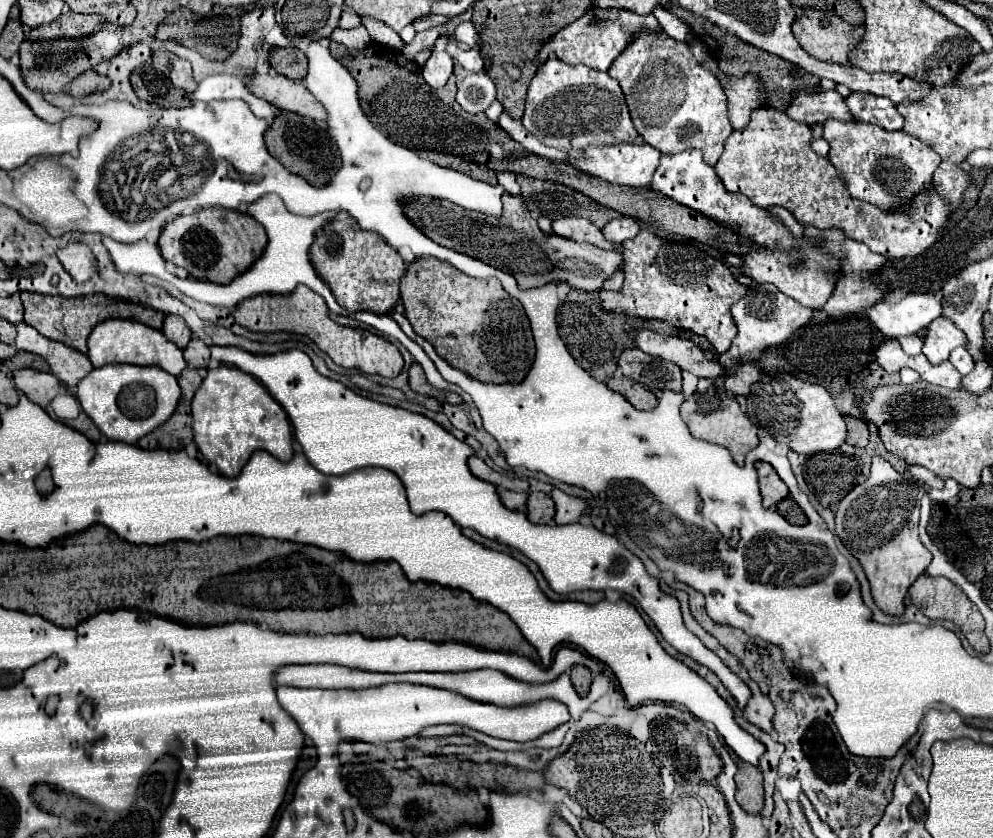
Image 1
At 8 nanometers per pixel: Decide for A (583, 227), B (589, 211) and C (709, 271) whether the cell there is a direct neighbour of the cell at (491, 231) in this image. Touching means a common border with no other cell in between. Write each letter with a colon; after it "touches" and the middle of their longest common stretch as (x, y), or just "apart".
A: touches (586, 242)
B: touches (527, 207)
C: touches (623, 259)

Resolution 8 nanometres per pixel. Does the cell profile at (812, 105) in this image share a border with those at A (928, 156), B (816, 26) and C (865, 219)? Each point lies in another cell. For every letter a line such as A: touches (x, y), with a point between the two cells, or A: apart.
A: touches (837, 119)
B: apart
C: touches (796, 119)

